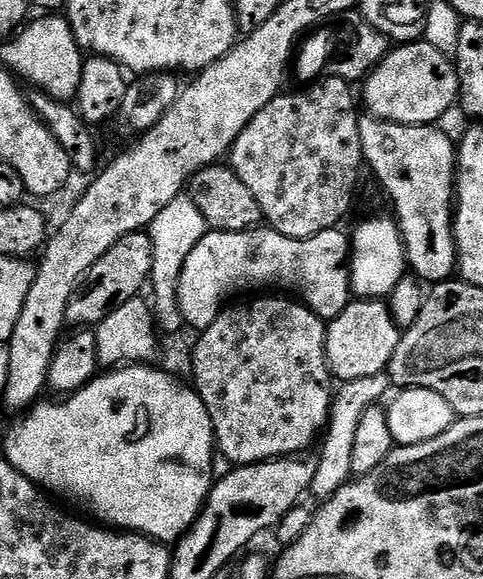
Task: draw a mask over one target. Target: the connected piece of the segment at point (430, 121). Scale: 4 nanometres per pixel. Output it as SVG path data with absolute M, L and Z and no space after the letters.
M420 41L418 43L404 43L402 45L395 45L387 52L387 56L383 58L382 62L378 64L371 71L370 75L366 79L362 80L361 88L363 87L363 95L361 91L361 103L367 106L366 114L372 119L380 119L386 123L396 123L397 125L413 125L414 127L426 127L428 125L435 125L440 122L439 118L446 113L452 106L453 108L459 102L459 75L455 72L455 65L452 58L439 49L433 49L433 45L429 45L426 41Z

